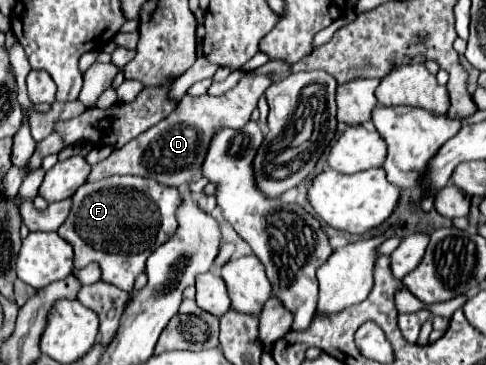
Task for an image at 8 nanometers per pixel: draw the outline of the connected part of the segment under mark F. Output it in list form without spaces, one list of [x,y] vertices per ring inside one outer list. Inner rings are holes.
[[[106,177],[96,183],[86,183],[74,193],[74,205],[70,217],[58,229],[60,237],[74,247],[74,267],[82,269],[90,261],[98,261],[102,267],[102,279],[132,291],[134,281],[144,273],[144,261],[156,249],[156,239],[168,239],[168,233],[176,233],[176,211],[182,205],[178,189],[156,183],[146,177]],[[122,227],[130,227],[132,235],[124,235]]]

